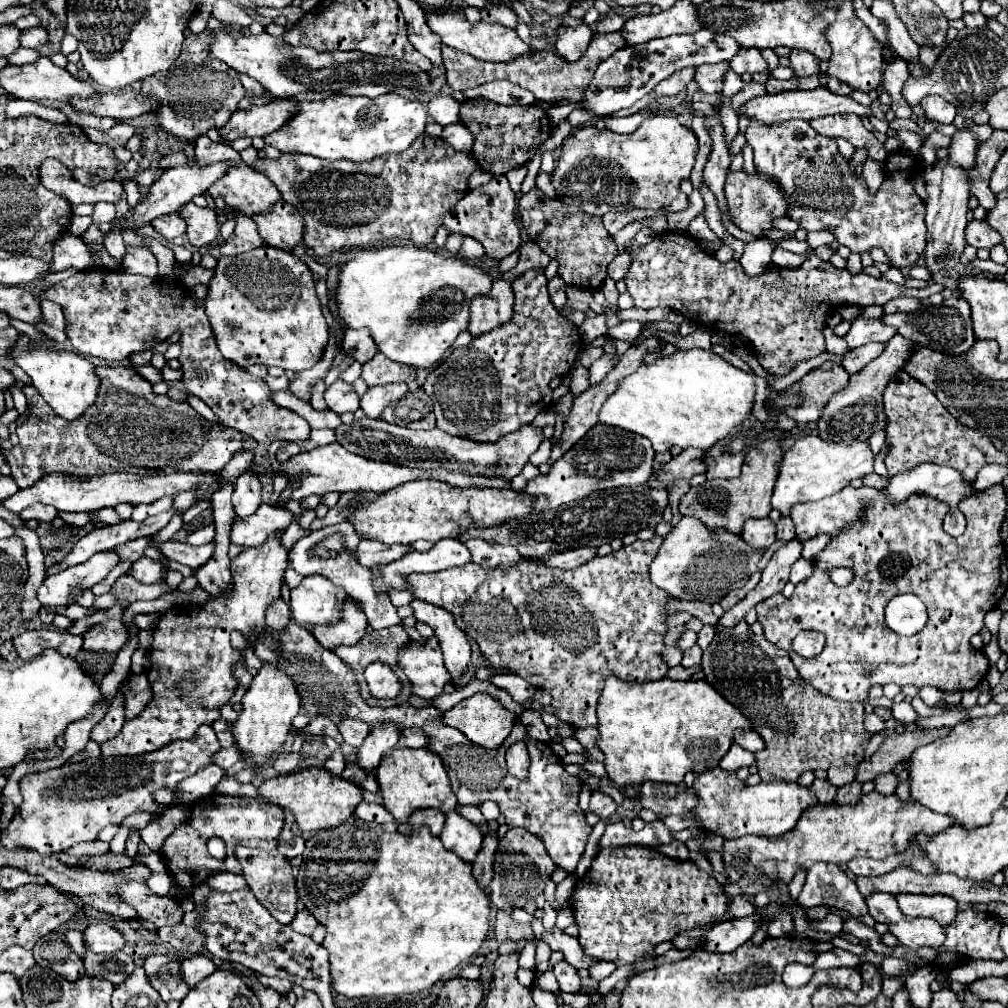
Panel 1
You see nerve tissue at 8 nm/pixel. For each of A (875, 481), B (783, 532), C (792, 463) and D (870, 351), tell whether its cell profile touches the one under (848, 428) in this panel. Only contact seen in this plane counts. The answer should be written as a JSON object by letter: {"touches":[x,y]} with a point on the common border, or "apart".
{"A":"apart","B":"apart","C":{"touches":[841,441]},"D":{"touches":[874,358]}}

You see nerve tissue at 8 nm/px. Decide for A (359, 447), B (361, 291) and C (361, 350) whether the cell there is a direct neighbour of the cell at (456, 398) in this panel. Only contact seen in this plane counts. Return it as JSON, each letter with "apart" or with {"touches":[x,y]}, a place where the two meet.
{"A":{"touches":[479,441]},"B":{"touches":[442,361]},"C":"apart"}

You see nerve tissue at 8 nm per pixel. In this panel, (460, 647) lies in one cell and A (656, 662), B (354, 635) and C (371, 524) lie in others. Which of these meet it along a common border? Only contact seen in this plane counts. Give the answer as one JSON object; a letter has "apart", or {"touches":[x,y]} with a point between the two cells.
{"A":{"touches":[446,610]},"B":"apart","C":"apart"}

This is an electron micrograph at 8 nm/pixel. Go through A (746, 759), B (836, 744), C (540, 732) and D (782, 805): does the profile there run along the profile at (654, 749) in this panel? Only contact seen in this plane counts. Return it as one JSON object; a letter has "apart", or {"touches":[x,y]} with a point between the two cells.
{"A":{"touches":[725,754]},"B":{"touches":[730,703]},"C":"apart","D":{"touches":[707,769]}}

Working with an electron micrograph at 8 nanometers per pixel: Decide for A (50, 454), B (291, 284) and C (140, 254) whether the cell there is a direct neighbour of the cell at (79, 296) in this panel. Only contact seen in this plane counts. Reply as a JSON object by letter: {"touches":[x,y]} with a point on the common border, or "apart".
{"A":{"touches":[234,428]},"B":{"touches":[216,341]},"C":{"touches":[141,274]}}

